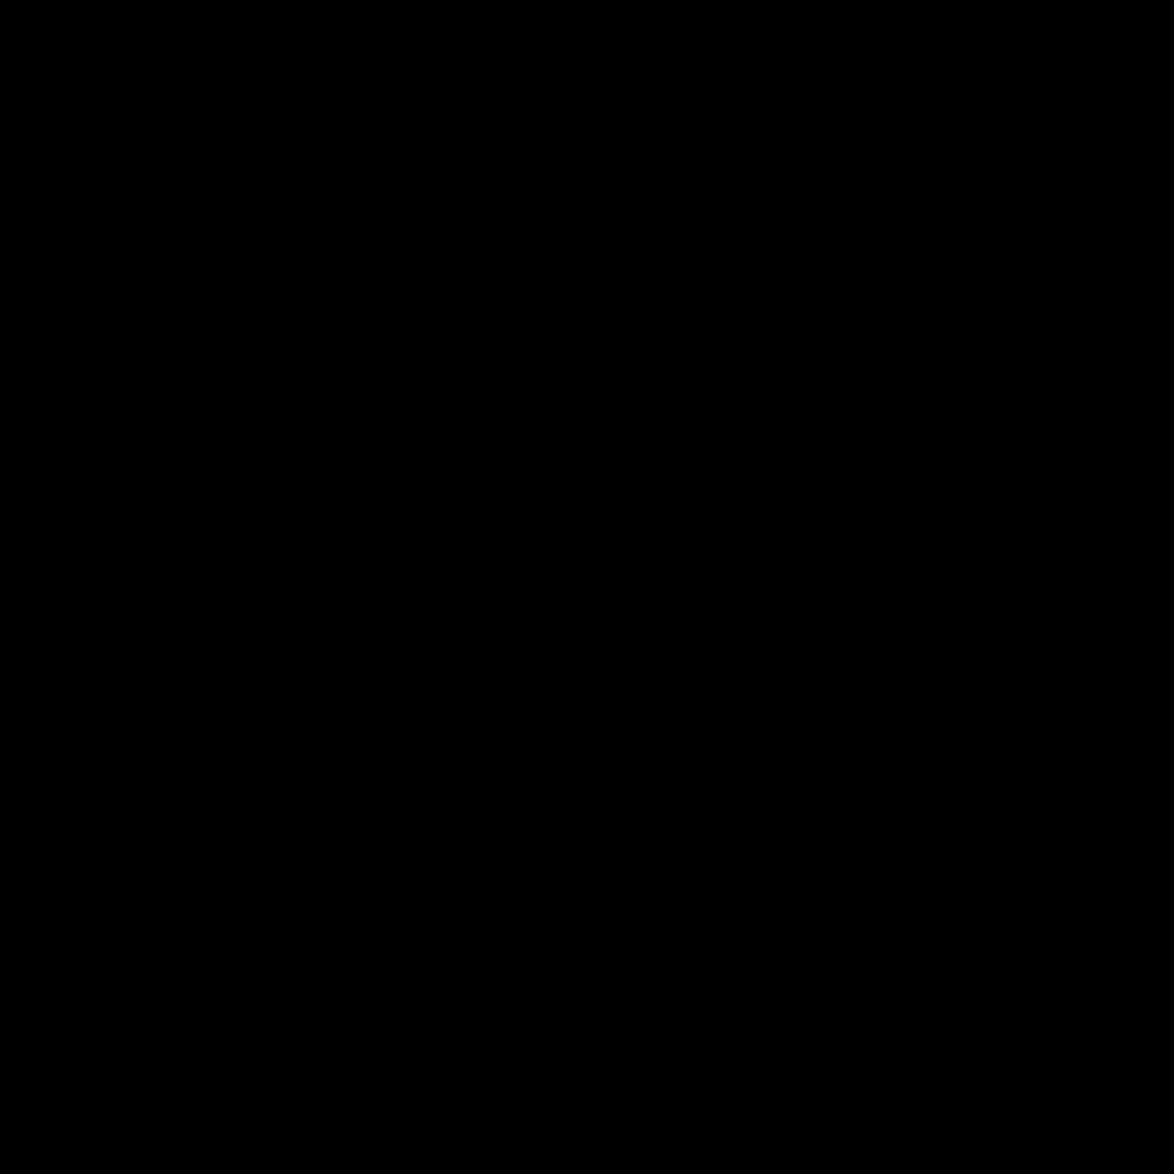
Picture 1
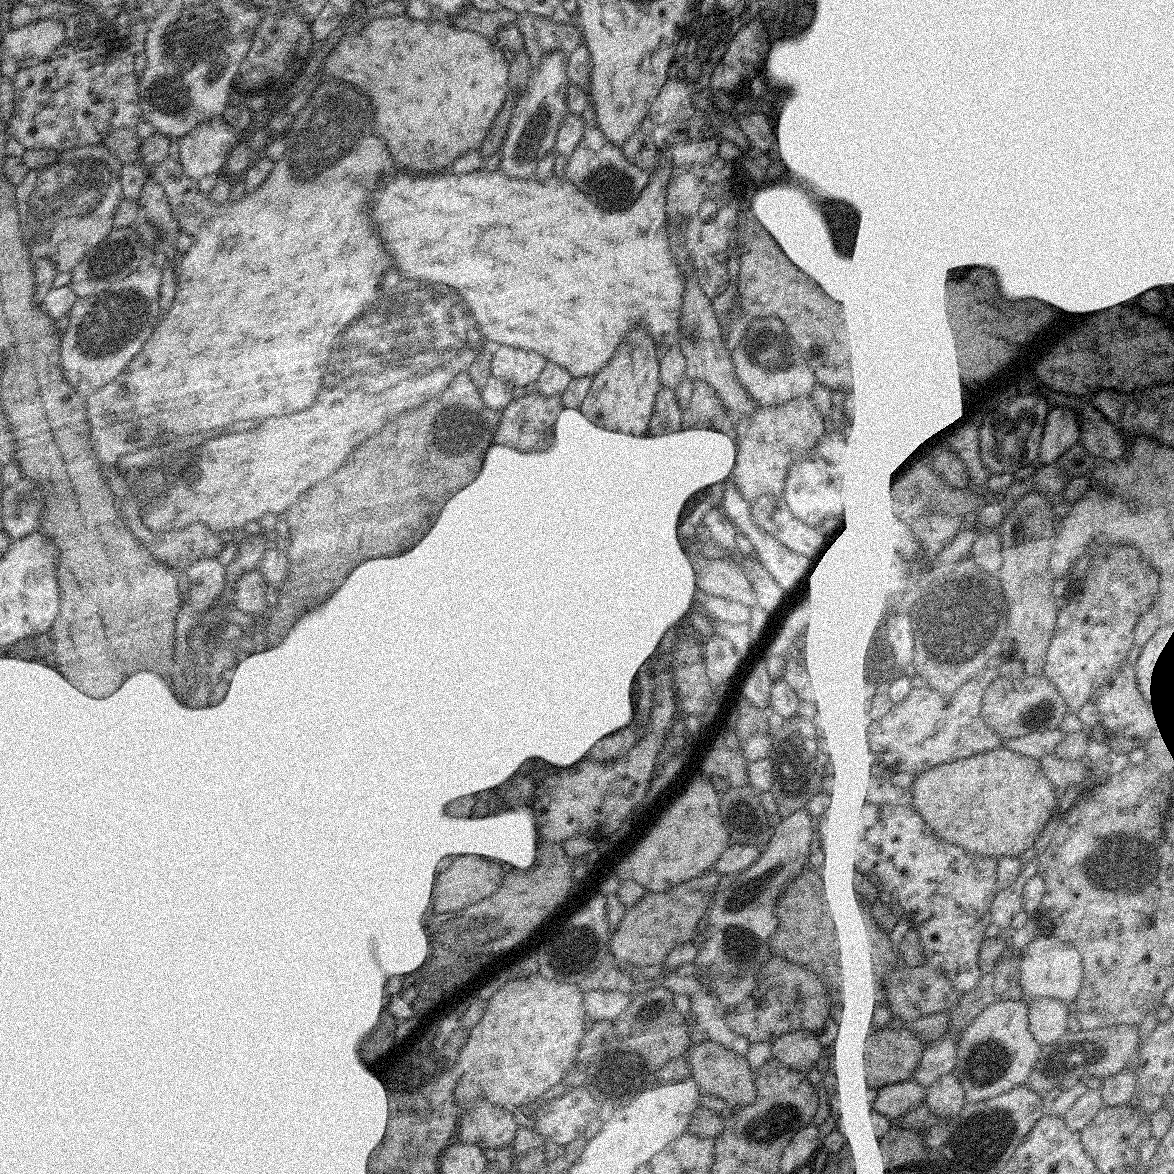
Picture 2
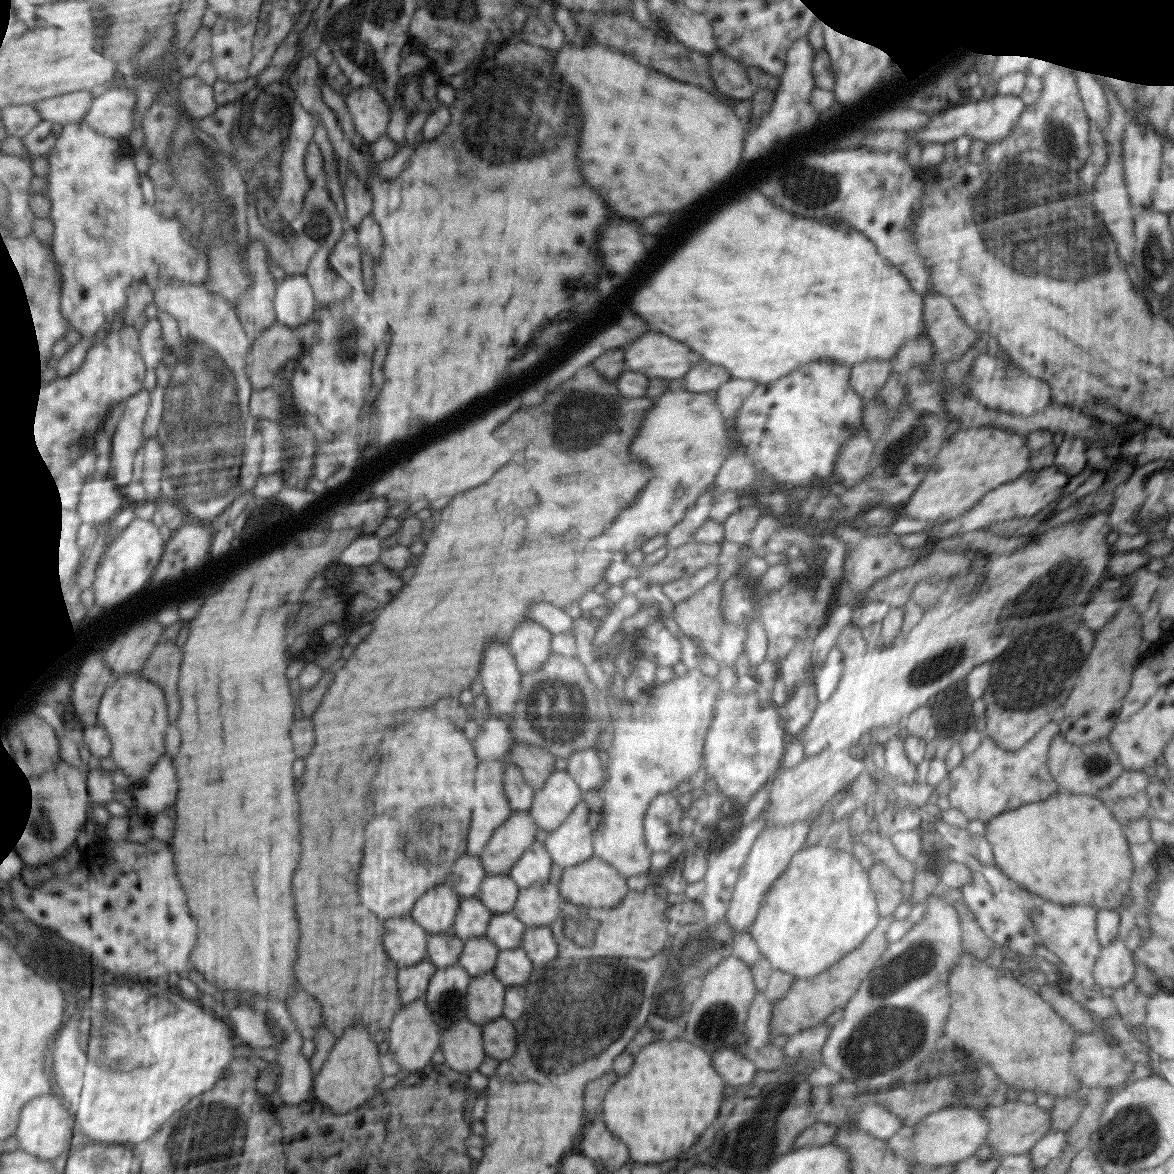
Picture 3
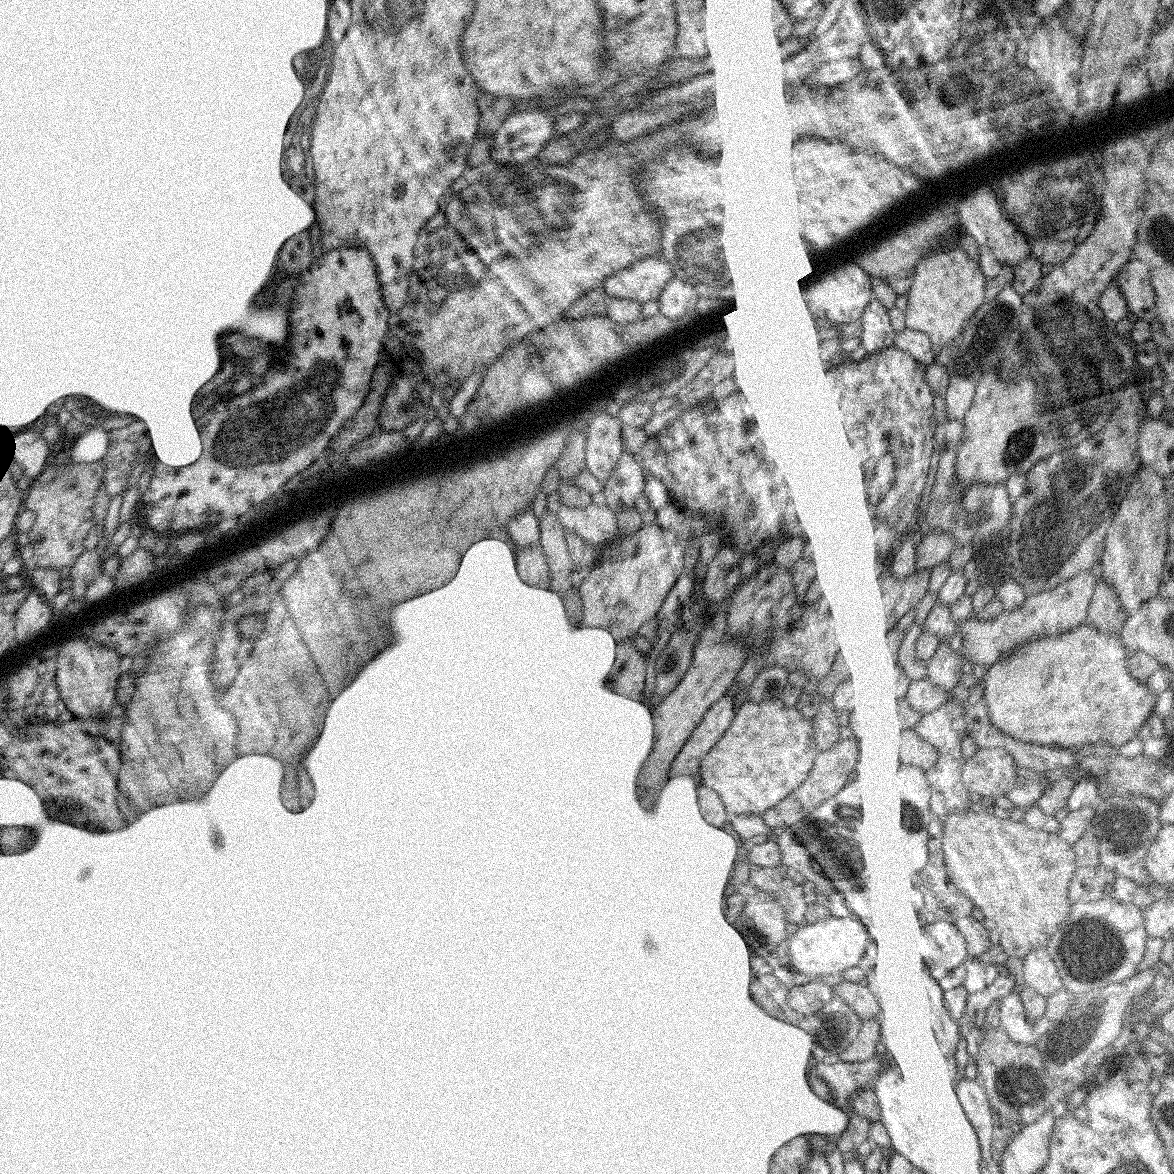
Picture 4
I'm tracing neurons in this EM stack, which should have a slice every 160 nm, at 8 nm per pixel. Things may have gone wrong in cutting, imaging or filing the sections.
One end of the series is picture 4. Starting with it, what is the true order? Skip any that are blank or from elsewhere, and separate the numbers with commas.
4, 3, 2

